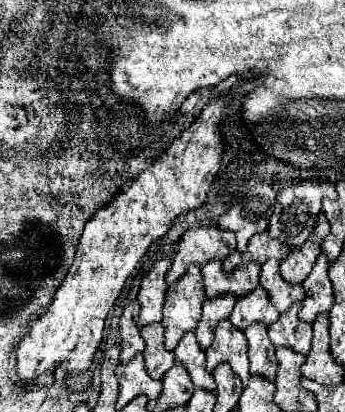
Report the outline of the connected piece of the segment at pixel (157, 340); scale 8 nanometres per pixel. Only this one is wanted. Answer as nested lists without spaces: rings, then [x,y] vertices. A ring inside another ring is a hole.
[[[152,323],[142,327],[140,333],[146,341],[146,351],[144,351],[146,371],[152,379],[160,381],[164,373],[174,365],[174,353],[164,347],[164,325]]]

